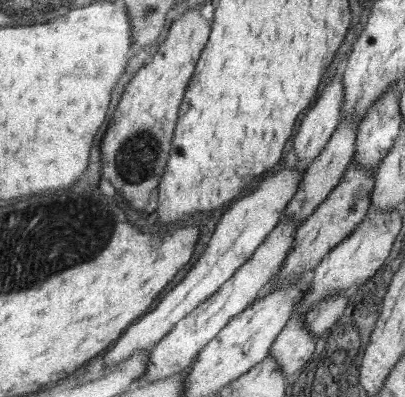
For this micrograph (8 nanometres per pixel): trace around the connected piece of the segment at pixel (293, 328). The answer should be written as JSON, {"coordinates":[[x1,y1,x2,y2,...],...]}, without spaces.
{"coordinates":[[295,314,290,319,272,346,272,355,280,363,284,375,298,372,315,349,316,339,306,329,306,317,302,315]]}

